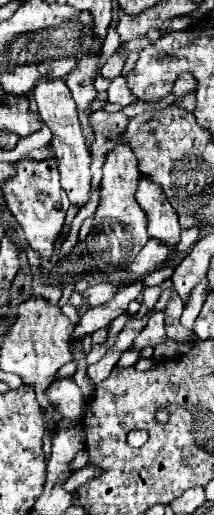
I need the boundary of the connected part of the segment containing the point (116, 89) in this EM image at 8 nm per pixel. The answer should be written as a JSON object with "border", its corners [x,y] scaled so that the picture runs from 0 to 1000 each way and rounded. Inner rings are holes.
{"border":[[[542,148],[514,155],[514,171],[505,171],[505,198],[542,198],[561,206],[598,206],[626,198],[617,179],[589,167],[589,155],[570,148]]]}

